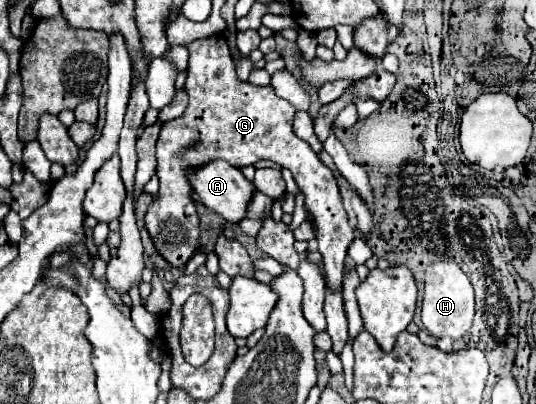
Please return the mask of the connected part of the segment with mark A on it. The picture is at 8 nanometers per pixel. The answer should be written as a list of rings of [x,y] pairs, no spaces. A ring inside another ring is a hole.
[[[211,160],[201,166],[185,168],[185,176],[193,188],[195,200],[205,204],[209,210],[223,216],[227,222],[241,222],[247,212],[247,200],[251,200],[251,182],[241,174],[239,168],[223,162],[223,160]]]

